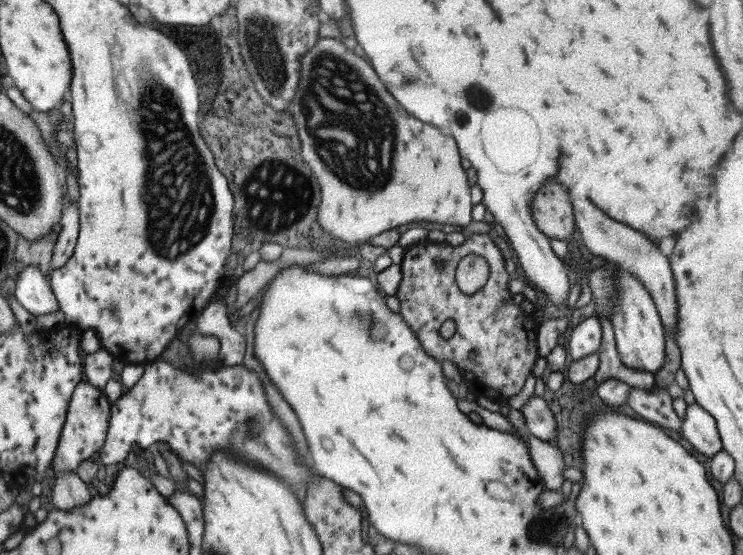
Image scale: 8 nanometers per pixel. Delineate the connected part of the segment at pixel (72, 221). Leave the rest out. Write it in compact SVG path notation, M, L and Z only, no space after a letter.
M67 193L59 224L62 225L62 229L57 234L57 239L52 249L51 267L53 269L62 268L67 263L67 260L75 251L79 235L79 206L68 202Z

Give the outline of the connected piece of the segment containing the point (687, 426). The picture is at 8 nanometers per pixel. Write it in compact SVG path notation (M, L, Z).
M698 403L687 406L681 431L684 438L704 456L712 457L723 450L715 418Z

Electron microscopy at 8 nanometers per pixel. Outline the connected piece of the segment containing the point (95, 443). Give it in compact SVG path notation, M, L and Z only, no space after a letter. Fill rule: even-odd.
M86 380L77 384L67 410L51 473L63 474L69 470L76 472L81 462L91 459L96 452L101 450L107 437L110 407L108 397L101 387L94 386Z

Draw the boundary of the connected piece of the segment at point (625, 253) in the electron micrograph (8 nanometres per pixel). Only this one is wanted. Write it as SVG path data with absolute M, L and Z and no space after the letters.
M569 192L569 198L572 200L575 222L586 248L594 256L603 256L608 262L633 272L633 275L637 276L650 292L650 298L656 304L665 330L670 330L675 336L678 303L676 303L676 287L669 258L643 232L612 220L585 195Z

